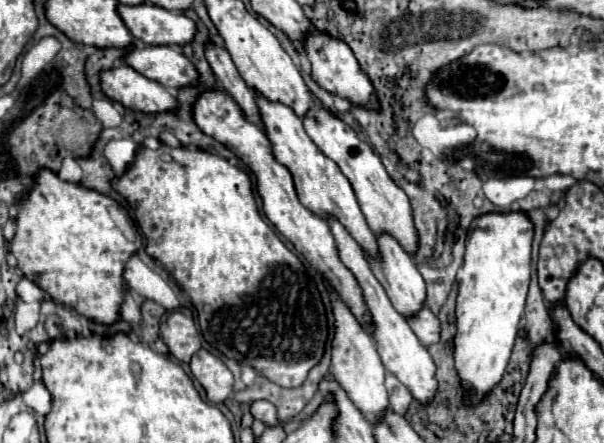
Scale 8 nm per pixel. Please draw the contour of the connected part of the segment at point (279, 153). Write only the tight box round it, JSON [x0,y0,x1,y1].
[257,95,379,259]

